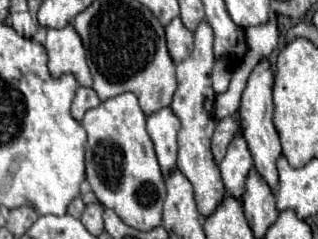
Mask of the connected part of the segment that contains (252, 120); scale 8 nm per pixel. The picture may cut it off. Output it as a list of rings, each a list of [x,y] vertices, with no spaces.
[[[266,59],[266,61],[256,65],[256,69],[252,71],[252,75],[248,79],[248,85],[242,93],[240,115],[242,115],[242,125],[244,125],[244,139],[248,143],[252,159],[254,159],[254,169],[268,183],[270,189],[276,189],[278,187],[276,161],[278,161],[278,155],[282,153],[282,147],[280,147],[280,135],[278,135],[274,121],[272,121],[272,113],[274,113],[272,83],[274,83],[274,77],[272,77],[272,71],[270,71],[270,63]]]

